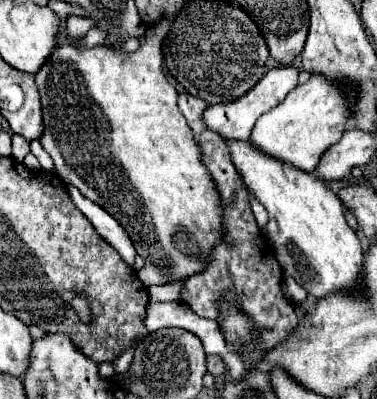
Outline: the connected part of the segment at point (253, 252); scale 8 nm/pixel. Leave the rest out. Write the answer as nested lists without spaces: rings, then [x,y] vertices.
[[[186,92],[178,94],[178,106],[188,122],[188,126],[194,132],[196,144],[200,148],[200,158],[206,170],[210,172],[216,190],[220,194],[222,202],[222,228],[224,228],[224,242],[212,248],[210,260],[202,272],[192,274],[186,280],[186,286],[182,290],[182,300],[200,316],[216,320],[216,306],[214,300],[220,298],[222,292],[232,302],[238,302],[242,310],[256,322],[260,328],[260,336],[264,336],[264,344],[268,348],[274,348],[282,344],[292,332],[298,328],[298,314],[292,306],[292,302],[282,294],[282,268],[278,260],[274,258],[272,246],[264,240],[252,210],[248,208],[248,194],[244,192],[244,186],[240,184],[240,178],[236,174],[236,168],[230,160],[228,142],[218,136],[216,132],[210,132],[204,128],[204,122],[200,120],[200,112],[206,108],[206,102],[198,96],[190,96]]]

